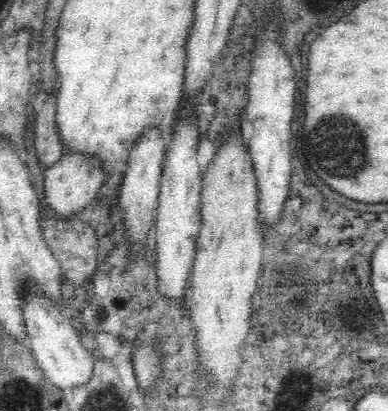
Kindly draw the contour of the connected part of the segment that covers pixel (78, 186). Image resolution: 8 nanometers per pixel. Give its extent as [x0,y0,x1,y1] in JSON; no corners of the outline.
[42,148,106,218]

